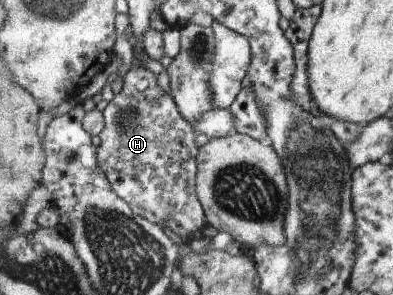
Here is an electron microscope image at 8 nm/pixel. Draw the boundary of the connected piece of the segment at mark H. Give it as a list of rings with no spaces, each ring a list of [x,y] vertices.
[[[141,62],[134,66],[124,77],[123,89],[108,103],[103,113],[106,127],[100,136],[98,163],[117,196],[131,207],[135,215],[175,231],[184,241],[198,236],[207,221],[206,211],[197,194],[200,149],[195,143],[197,133],[179,112],[172,95],[167,95],[159,87],[157,75],[142,67]]]

